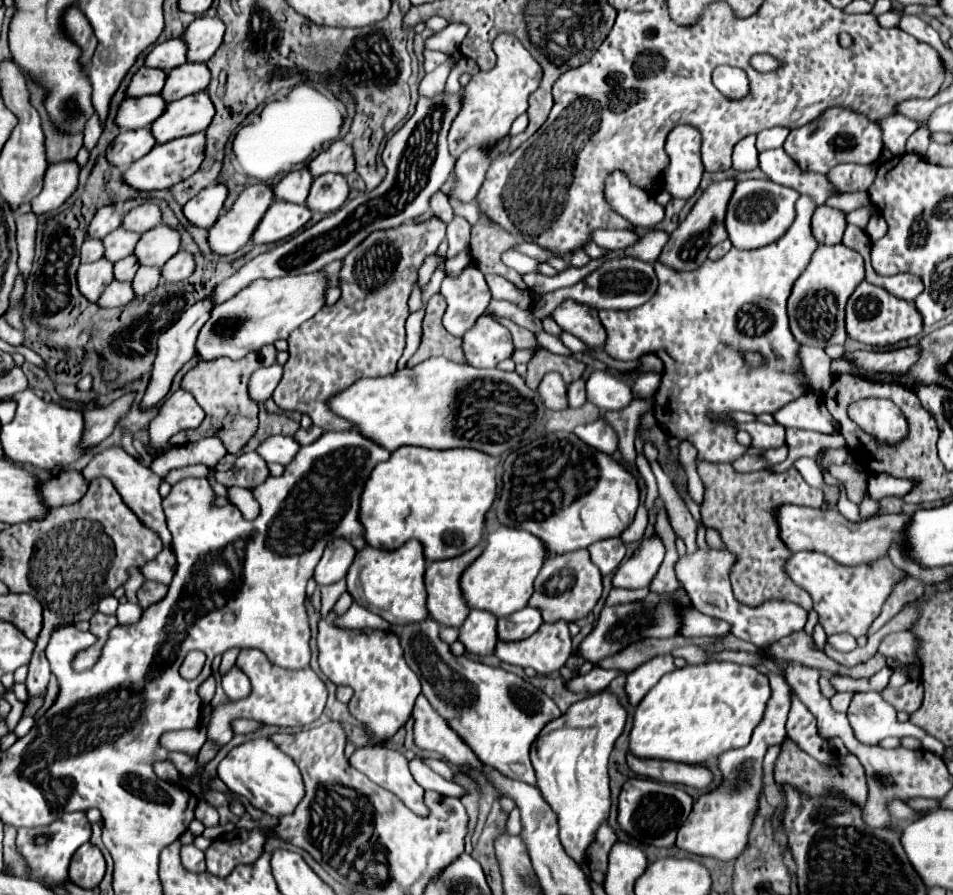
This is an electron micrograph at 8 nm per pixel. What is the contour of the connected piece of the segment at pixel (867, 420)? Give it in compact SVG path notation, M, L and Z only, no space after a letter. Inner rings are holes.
M856 400L848 406L848 418L882 446L896 446L908 436L904 412L890 400Z

